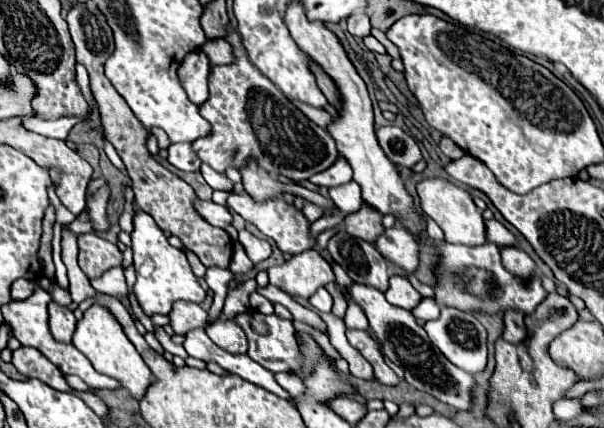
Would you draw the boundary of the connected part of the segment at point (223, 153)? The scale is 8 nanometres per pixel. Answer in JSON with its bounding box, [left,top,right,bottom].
[193,28,339,180]

